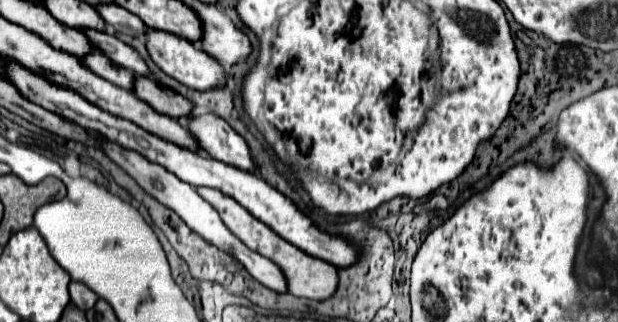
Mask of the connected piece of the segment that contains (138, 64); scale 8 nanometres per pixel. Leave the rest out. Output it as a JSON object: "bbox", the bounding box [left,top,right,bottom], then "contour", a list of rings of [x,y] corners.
{"bbox":[83,29,151,77],"contour":[[[83,29],[83,33],[91,39],[93,47],[97,47],[101,53],[105,53],[113,63],[129,69],[135,75],[145,75],[145,77],[151,75],[147,63],[141,59],[141,55],[133,47],[119,41],[115,35],[99,33],[99,31],[93,31],[93,29]]]}

